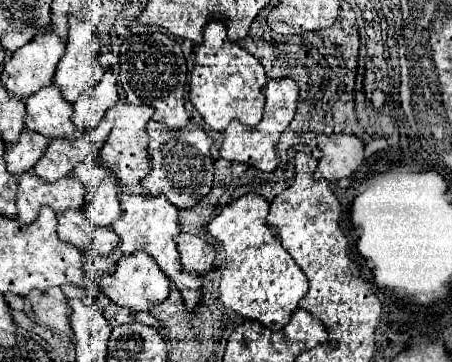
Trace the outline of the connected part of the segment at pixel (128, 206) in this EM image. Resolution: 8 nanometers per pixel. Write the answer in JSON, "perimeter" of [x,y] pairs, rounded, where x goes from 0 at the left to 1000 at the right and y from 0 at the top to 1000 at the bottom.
{"perimeter":[[[277,536],[268,541],[268,597],[263,608],[246,624],[254,646],[268,657],[263,685],[272,702],[294,702],[303,691],[325,696],[338,707],[338,718],[352,729],[352,740],[374,762],[387,790],[396,796],[409,840],[418,856],[431,851],[431,840],[445,829],[445,768],[423,751],[405,751],[396,735],[396,691],[392,691],[392,646],[400,641],[396,630],[396,602],[392,602],[392,575],[365,547],[365,541],[321,541],[321,536]]]}

